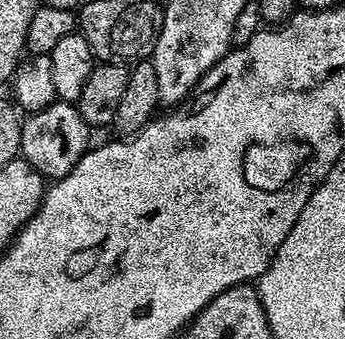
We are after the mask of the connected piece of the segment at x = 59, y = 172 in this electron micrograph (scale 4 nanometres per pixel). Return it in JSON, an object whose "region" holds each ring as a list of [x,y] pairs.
{"region":[[[56,100],[43,110],[35,110],[29,115],[30,119],[22,122],[21,157],[41,172],[43,179],[57,180],[68,176],[72,168],[91,149],[91,127],[87,126],[84,116],[80,116],[77,105],[72,102]]]}

